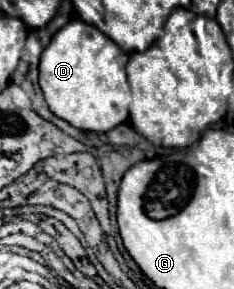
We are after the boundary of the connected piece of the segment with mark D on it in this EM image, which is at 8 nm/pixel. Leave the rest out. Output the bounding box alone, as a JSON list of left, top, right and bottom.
[39,20,137,132]

